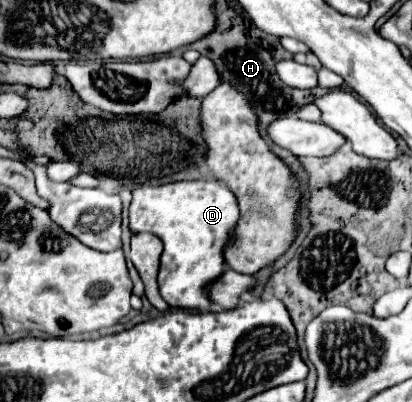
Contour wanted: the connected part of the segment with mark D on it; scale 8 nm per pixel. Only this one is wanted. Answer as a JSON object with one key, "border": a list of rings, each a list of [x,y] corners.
{"border":[[[182,180],[170,184],[141,184],[135,187],[130,202],[130,230],[150,232],[163,242],[157,282],[162,298],[176,308],[204,308],[210,310],[210,300],[206,296],[206,284],[222,274],[224,258],[222,248],[230,240],[230,232],[236,226],[240,212],[234,194],[218,180]]]}

